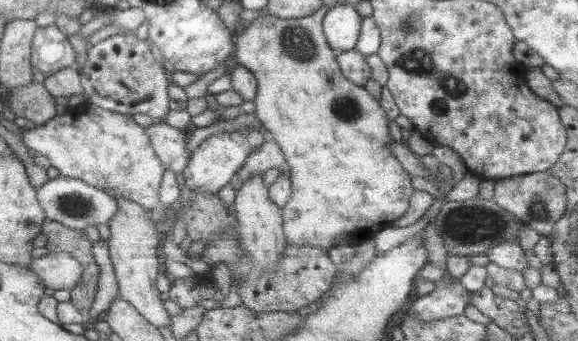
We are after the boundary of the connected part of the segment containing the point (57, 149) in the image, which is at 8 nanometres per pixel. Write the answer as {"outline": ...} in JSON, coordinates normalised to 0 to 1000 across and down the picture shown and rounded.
{"outline":[[[140,302],[61,378],[42,381],[36,408],[47,434],[83,460],[109,516],[138,522],[199,578],[235,589],[256,619],[279,610],[275,543],[291,496],[272,455],[253,375],[234,361],[223,334]]]}

